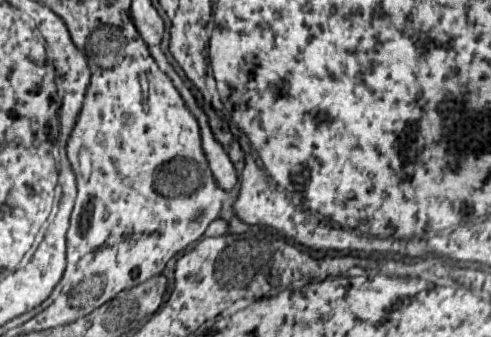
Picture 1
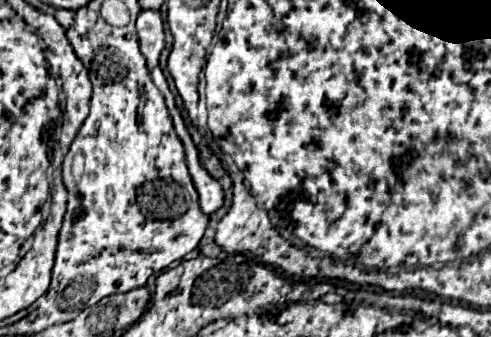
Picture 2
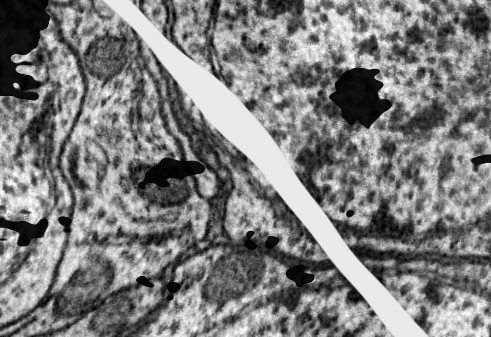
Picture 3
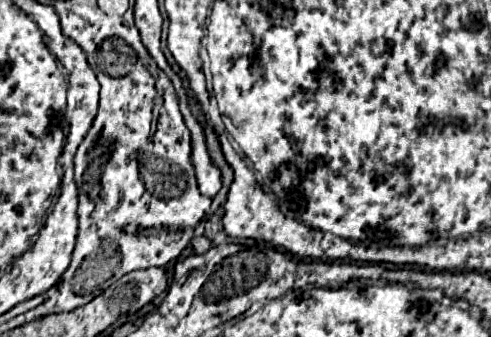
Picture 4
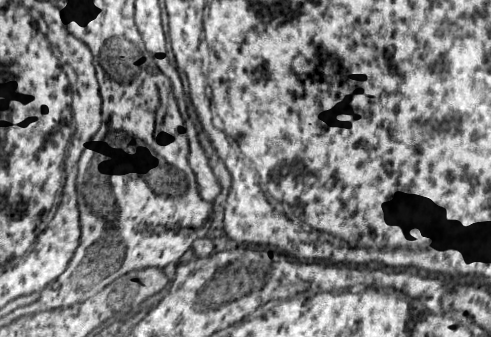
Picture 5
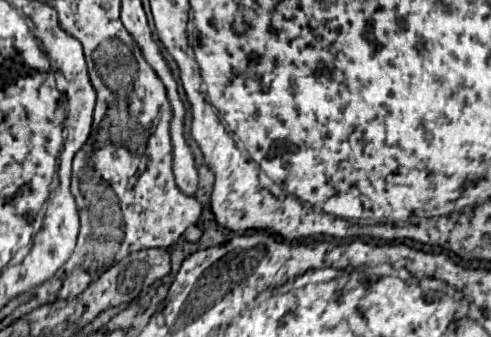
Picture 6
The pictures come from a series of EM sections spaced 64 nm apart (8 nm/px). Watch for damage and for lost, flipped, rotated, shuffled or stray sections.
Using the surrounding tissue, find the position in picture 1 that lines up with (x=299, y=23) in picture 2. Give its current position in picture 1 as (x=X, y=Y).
(x=292, y=0)

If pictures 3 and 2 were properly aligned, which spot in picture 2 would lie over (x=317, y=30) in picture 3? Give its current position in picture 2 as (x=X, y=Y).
(x=312, y=57)

